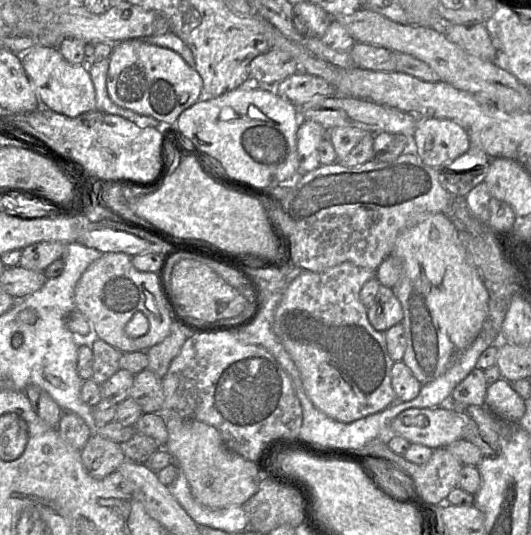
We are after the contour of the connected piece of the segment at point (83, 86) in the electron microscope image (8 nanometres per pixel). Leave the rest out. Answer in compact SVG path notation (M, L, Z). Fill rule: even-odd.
M46 46L22 50L17 52L17 57L25 68L41 106L70 118L96 110L95 89L85 64L71 64L57 48Z

